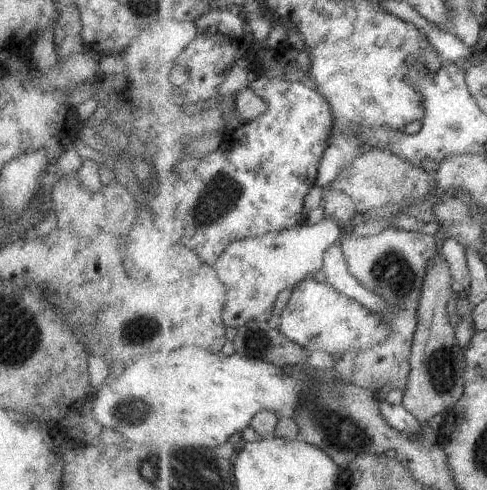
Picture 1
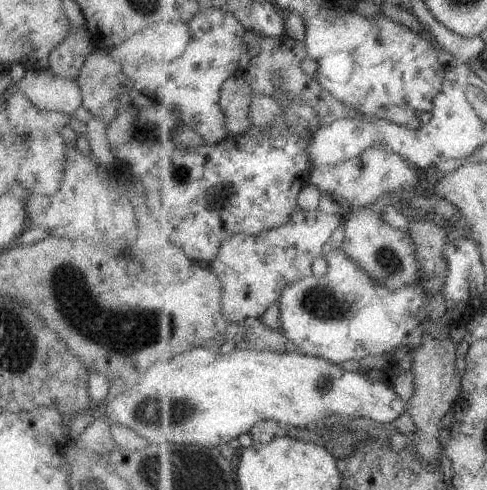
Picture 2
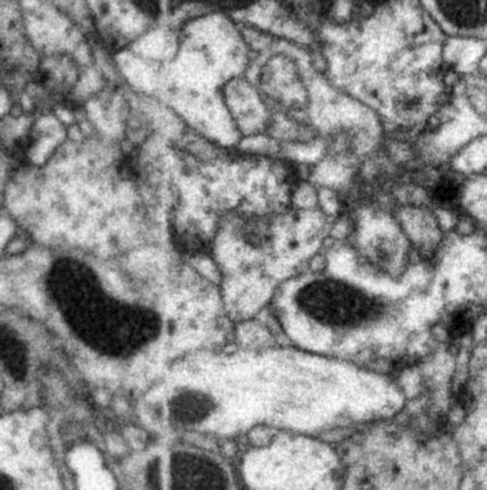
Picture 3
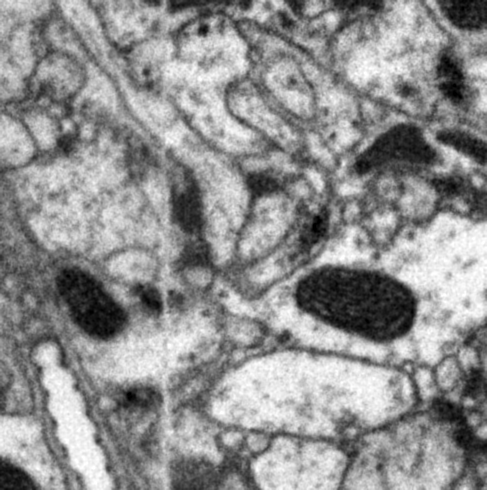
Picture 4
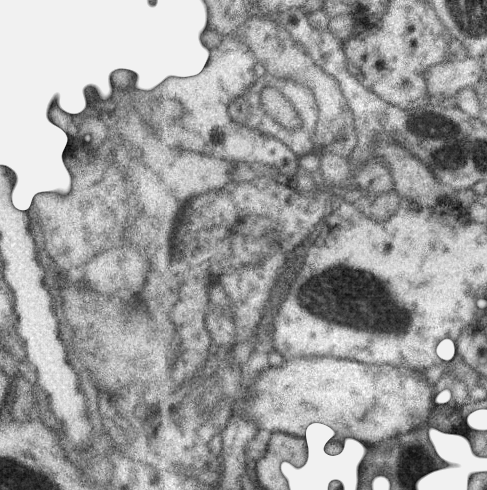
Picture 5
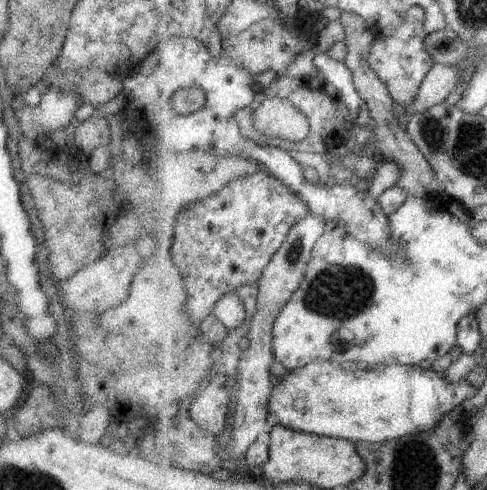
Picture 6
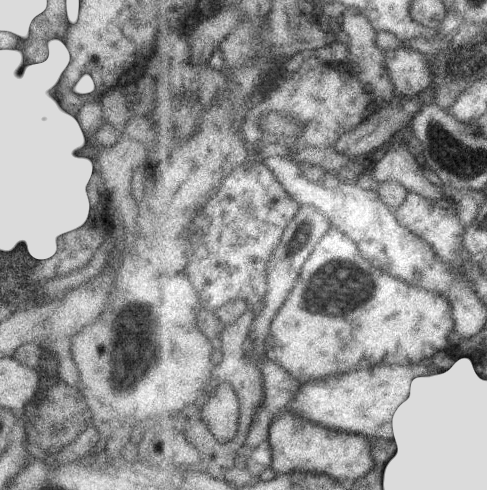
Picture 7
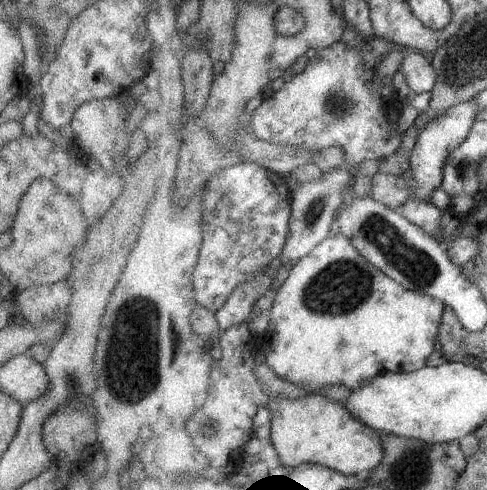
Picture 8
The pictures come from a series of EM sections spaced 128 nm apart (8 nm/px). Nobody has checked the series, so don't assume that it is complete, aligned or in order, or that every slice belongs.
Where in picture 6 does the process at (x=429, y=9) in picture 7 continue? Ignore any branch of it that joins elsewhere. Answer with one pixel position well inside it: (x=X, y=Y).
(x=400, y=60)

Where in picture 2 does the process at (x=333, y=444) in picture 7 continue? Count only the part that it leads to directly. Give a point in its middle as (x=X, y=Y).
(x=290, y=477)

